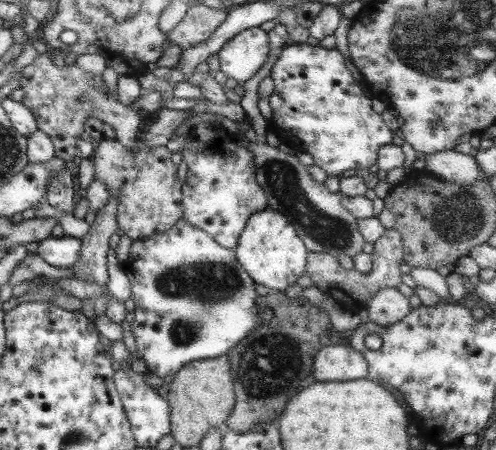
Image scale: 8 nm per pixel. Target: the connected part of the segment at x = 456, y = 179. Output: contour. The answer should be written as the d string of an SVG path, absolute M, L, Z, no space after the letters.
M454 150L437 151L437 154L425 155L425 170L436 175L443 182L471 186L479 180L480 174L473 154L465 155Z

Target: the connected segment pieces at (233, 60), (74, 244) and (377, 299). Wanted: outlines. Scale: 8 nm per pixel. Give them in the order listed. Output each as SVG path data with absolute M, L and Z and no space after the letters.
M260 27L245 29L230 38L217 53L219 73L241 85L265 64L267 54L265 32Z
M47 237L39 242L36 256L54 268L70 268L80 260L80 239Z
M395 287L378 290L366 308L369 322L381 326L392 325L400 321L411 310L407 300L395 290Z

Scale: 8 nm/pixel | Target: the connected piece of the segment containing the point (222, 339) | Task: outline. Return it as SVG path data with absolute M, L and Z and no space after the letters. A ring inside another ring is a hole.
M183 219L161 234L133 241L121 268L129 276L130 298L134 304L126 327L132 332L138 356L146 364L147 372L155 376L173 376L190 362L225 356L259 325L255 282L237 262L236 252L222 247L212 235Z

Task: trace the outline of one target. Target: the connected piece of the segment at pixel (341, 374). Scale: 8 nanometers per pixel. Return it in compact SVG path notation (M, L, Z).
M329 345L317 351L313 362L315 380L357 380L367 378L368 363L360 351L344 345Z

